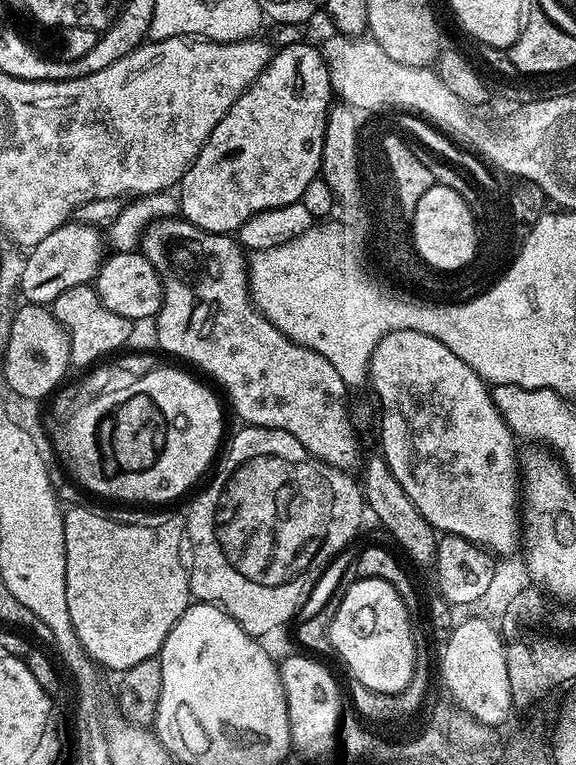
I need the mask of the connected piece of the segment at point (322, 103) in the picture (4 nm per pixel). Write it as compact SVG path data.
M308 43L281 47L262 70L262 74L258 74L258 78L238 98L238 102L230 106L222 122L214 126L198 158L179 182L179 215L183 219L207 232L236 234L246 218L262 210L299 202L302 190L306 190L306 186L317 179L328 110L334 103L331 84L333 73L328 70L323 54Z

